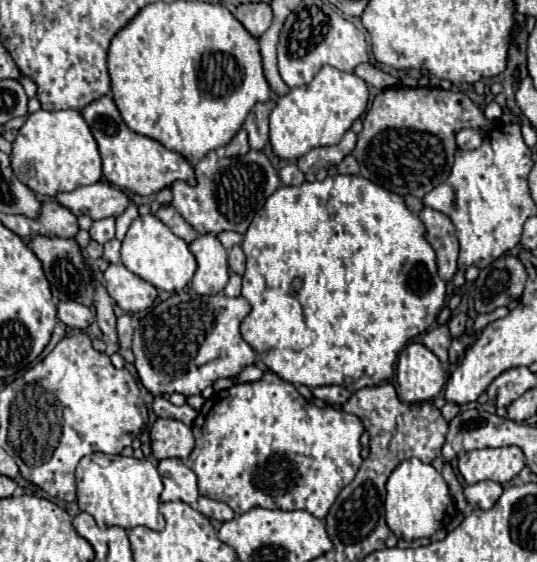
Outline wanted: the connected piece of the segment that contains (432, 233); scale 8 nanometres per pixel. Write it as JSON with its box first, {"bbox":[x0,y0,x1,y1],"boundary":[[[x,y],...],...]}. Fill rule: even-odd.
{"bbox":[419,207,457,281],"boundary":[[[425,207],[419,213],[419,219],[423,221],[425,229],[427,229],[427,241],[431,243],[431,247],[437,253],[437,267],[439,267],[439,275],[449,281],[453,279],[455,271],[457,271],[457,237],[455,237],[455,227],[451,223],[451,219],[431,207]]]}

